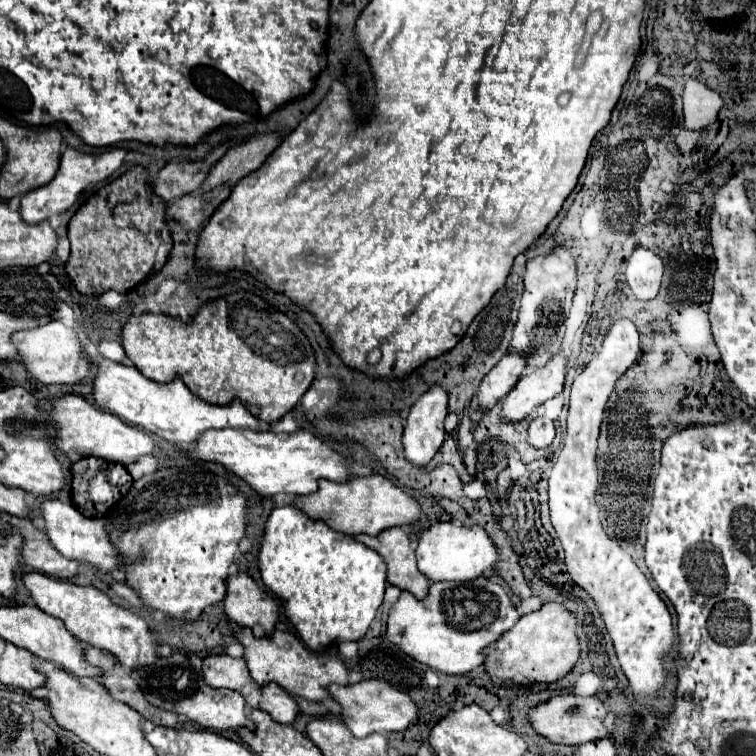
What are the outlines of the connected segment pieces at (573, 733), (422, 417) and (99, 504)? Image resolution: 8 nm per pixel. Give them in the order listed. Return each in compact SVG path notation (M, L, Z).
M559 694L559 696L553 696L551 700L541 702L535 708L531 708L529 722L537 730L537 734L545 736L553 744L579 746L579 744L585 744L585 742L591 742L591 740L597 740L597 738L603 738L609 734L603 726L603 719L606 715L605 706L595 696L583 698L583 696L573 696L573 694Z
M441 386L427 390L409 410L403 430L405 458L411 464L427 466L445 440L443 420L447 416L447 392Z
M89 456L71 466L71 500L75 508L83 512L83 516L91 516L91 518L105 516L105 512L129 492L131 484L133 478L129 476L123 464L111 464L109 460L97 460Z

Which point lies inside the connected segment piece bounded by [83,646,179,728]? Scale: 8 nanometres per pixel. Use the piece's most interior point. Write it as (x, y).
(119, 684)

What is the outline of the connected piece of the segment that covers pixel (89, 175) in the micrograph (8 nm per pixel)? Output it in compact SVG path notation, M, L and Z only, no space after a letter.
M67 148L61 156L61 164L59 164L59 170L57 170L55 178L49 184L45 184L45 186L41 186L33 192L23 194L21 208L19 208L23 222L39 224L43 220L49 220L55 214L61 214L61 212L69 210L75 204L75 200L79 198L79 194L83 194L85 190L91 190L95 184L107 180L123 164L125 154L127 152L119 150L119 148L101 152L101 154L85 154L85 152L75 150L75 148Z

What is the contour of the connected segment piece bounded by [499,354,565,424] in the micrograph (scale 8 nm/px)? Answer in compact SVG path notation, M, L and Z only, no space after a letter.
M563 356L551 358L547 368L523 376L515 388L501 402L501 420L505 424L517 424L529 416L529 412L541 406L545 400L561 394L565 382Z

